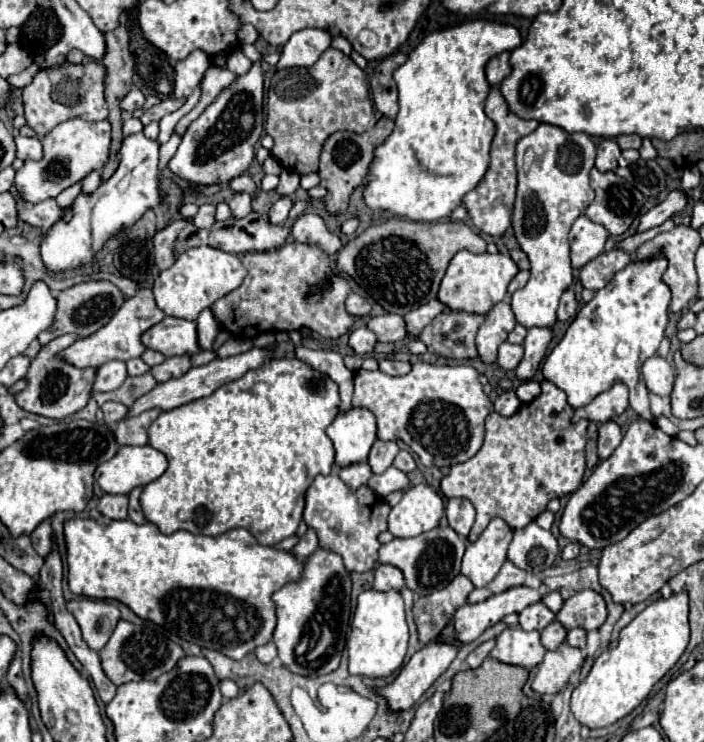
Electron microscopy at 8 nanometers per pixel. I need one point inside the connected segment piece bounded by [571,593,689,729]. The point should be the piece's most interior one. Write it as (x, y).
(620, 678)

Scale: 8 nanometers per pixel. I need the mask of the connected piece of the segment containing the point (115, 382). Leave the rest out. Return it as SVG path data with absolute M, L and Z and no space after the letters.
M109 361L101 365L95 373L95 383L93 383L93 393L101 391L115 391L127 377L127 369L123 361Z

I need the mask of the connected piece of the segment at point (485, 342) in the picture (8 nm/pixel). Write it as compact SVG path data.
M507 301L497 303L487 315L476 335L476 347L479 357L485 363L495 363L497 347L507 341L507 335L515 327L515 315Z

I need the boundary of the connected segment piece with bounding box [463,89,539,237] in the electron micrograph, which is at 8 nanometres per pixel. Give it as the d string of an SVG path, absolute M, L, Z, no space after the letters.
M491 89L489 97L487 97L487 103L485 103L485 113L495 123L495 139L493 139L493 147L491 147L491 165L487 169L485 179L479 183L479 187L465 195L463 205L467 207L469 217L473 219L473 225L479 231L497 237L497 235L503 235L507 229L511 229L511 211L513 211L515 187L517 187L515 145L525 135L533 133L539 127L539 123L537 121L525 121L525 119L519 119L517 115L513 115L507 109L507 103L501 97L499 89Z

